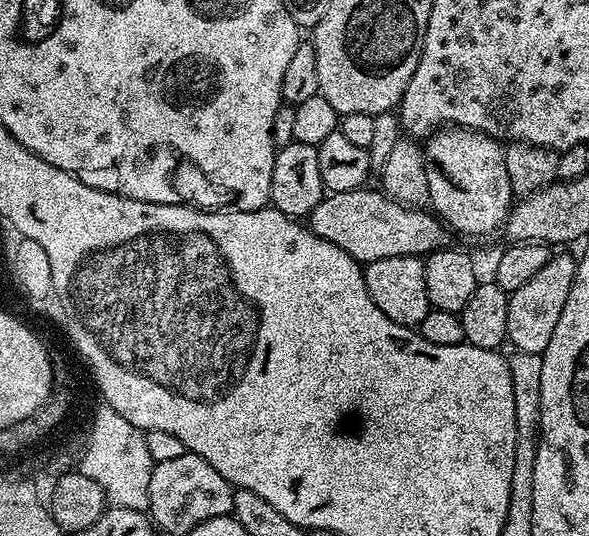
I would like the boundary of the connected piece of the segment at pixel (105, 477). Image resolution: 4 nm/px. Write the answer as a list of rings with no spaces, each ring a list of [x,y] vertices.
[[[104,403],[98,404],[97,414],[88,426],[91,431],[89,454],[83,455],[79,462],[79,472],[87,475],[87,479],[95,479],[99,487],[103,487],[106,498],[114,506],[122,509],[149,508],[149,488],[151,487],[151,471],[154,464],[151,451],[147,451],[145,433],[137,429],[119,411],[115,411]]]

